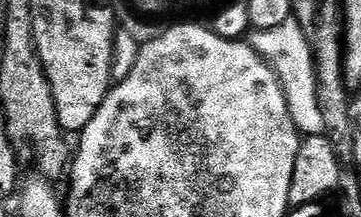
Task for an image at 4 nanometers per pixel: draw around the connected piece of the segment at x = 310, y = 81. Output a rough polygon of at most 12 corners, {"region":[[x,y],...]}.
{"region":[[292,17],[249,42],[300,136],[322,135],[315,62]]}

